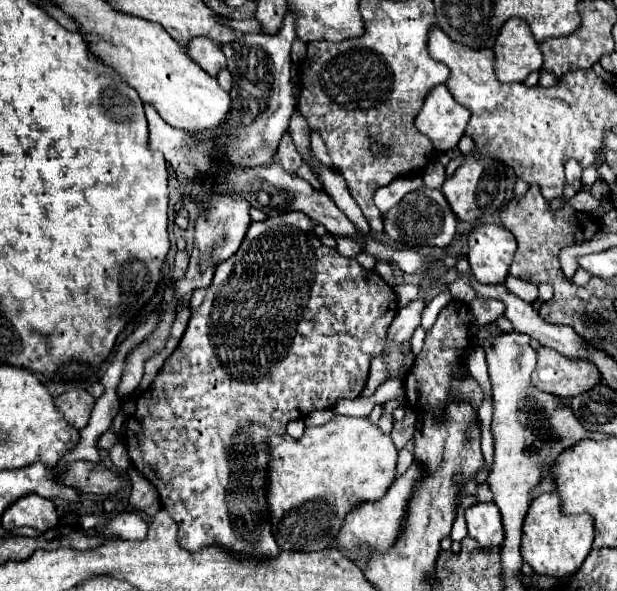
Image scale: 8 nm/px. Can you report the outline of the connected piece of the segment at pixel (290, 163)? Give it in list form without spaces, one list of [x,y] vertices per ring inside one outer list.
[[[288,131],[282,135],[282,139],[280,139],[280,143],[278,143],[276,157],[280,159],[282,167],[284,167],[288,173],[294,173],[294,171],[300,167],[300,163],[302,163],[302,157],[298,155],[298,151],[296,151],[296,147],[294,147],[294,143],[292,143],[292,135],[290,135]]]

